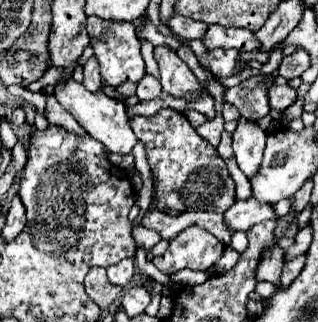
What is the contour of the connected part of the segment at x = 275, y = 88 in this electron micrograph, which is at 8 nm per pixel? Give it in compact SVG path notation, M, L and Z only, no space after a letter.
M272 84L268 88L268 100L270 100L270 108L282 112L282 110L286 110L296 100L296 90L290 88L288 84L284 84L284 86Z

